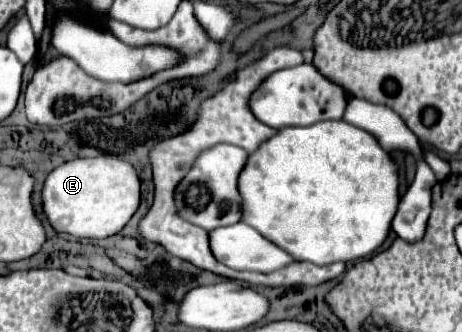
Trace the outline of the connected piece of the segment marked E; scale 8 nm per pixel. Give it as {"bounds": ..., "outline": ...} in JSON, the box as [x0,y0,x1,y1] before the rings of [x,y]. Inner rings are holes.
{"bounds":[42,155,140,239],"outline":[[[114,155],[94,159],[76,157],[62,163],[46,177],[42,207],[58,233],[68,233],[76,239],[104,239],[124,229],[124,225],[138,211],[140,197],[140,177],[132,163]]]}

